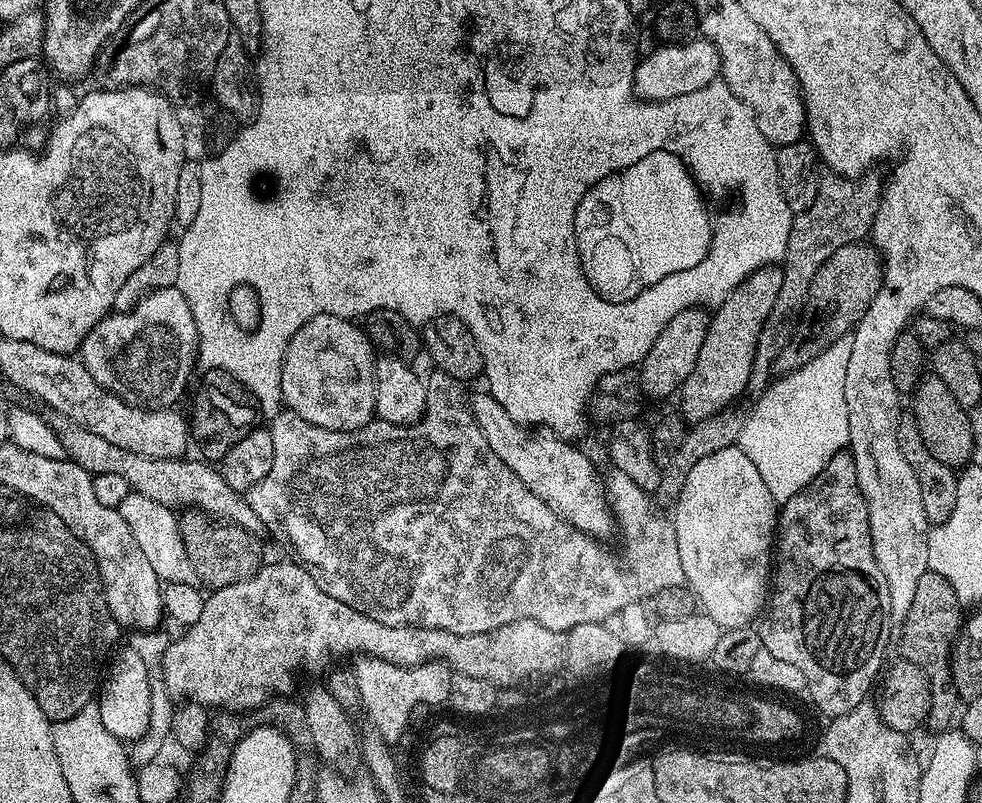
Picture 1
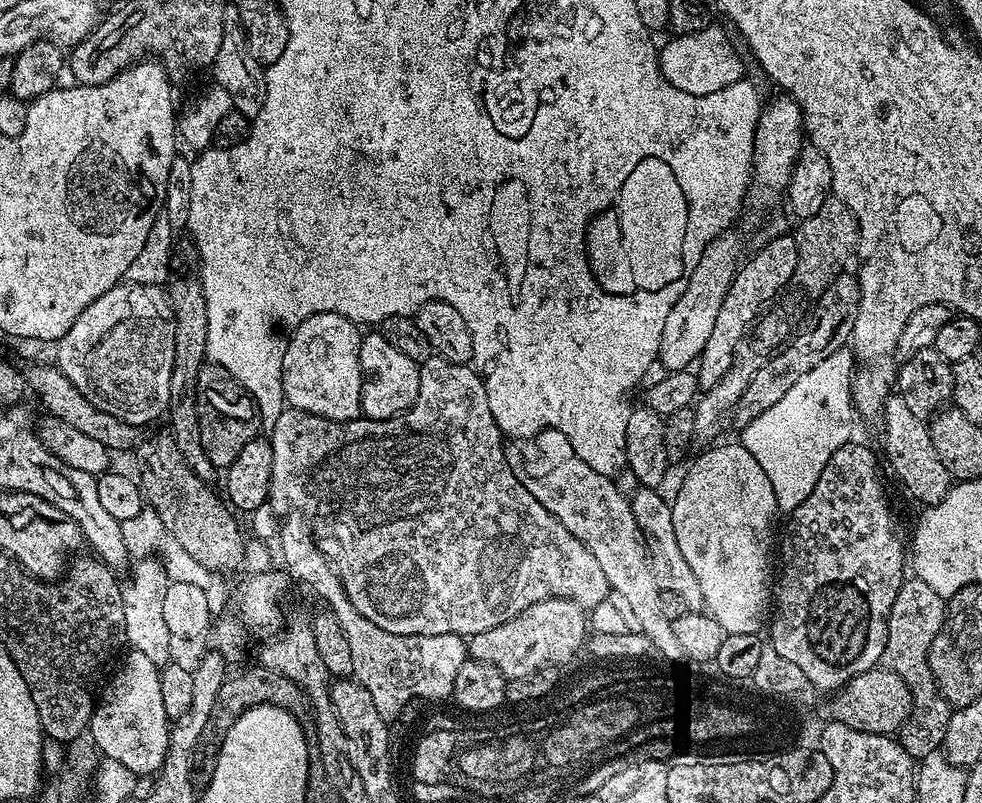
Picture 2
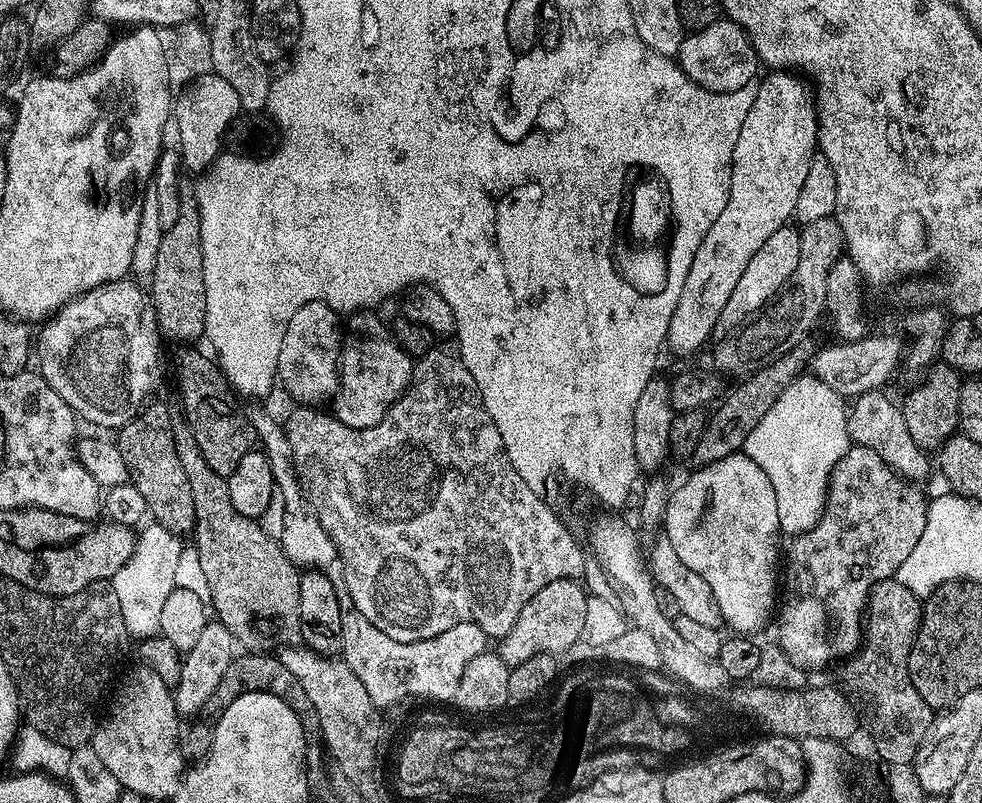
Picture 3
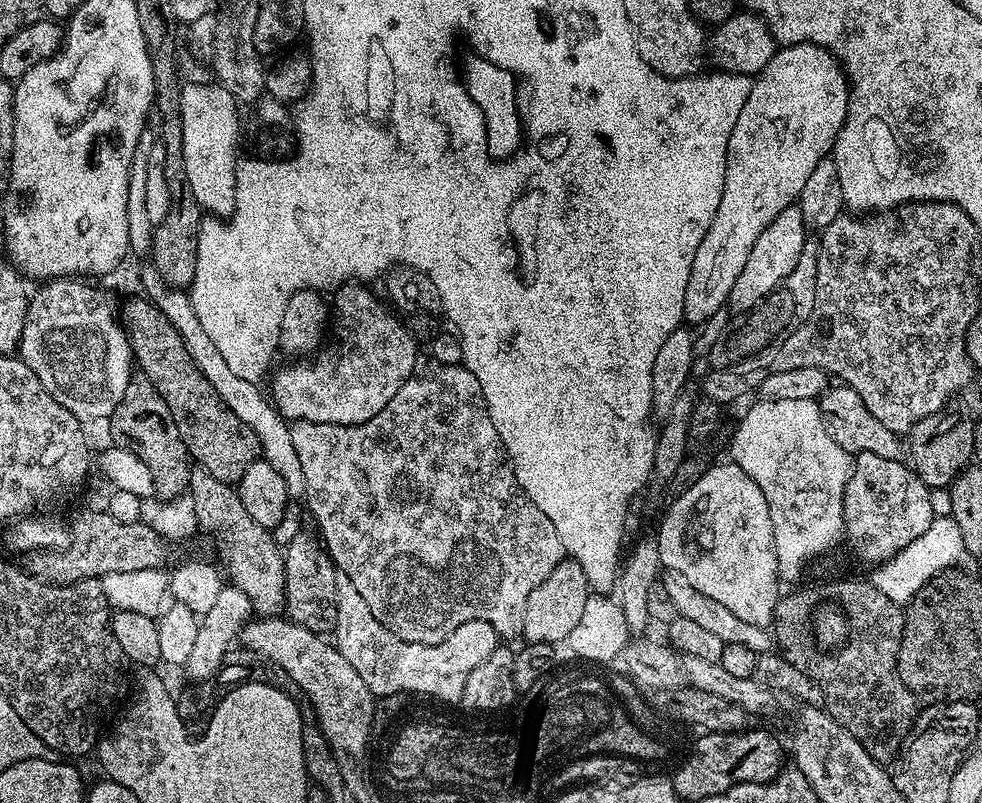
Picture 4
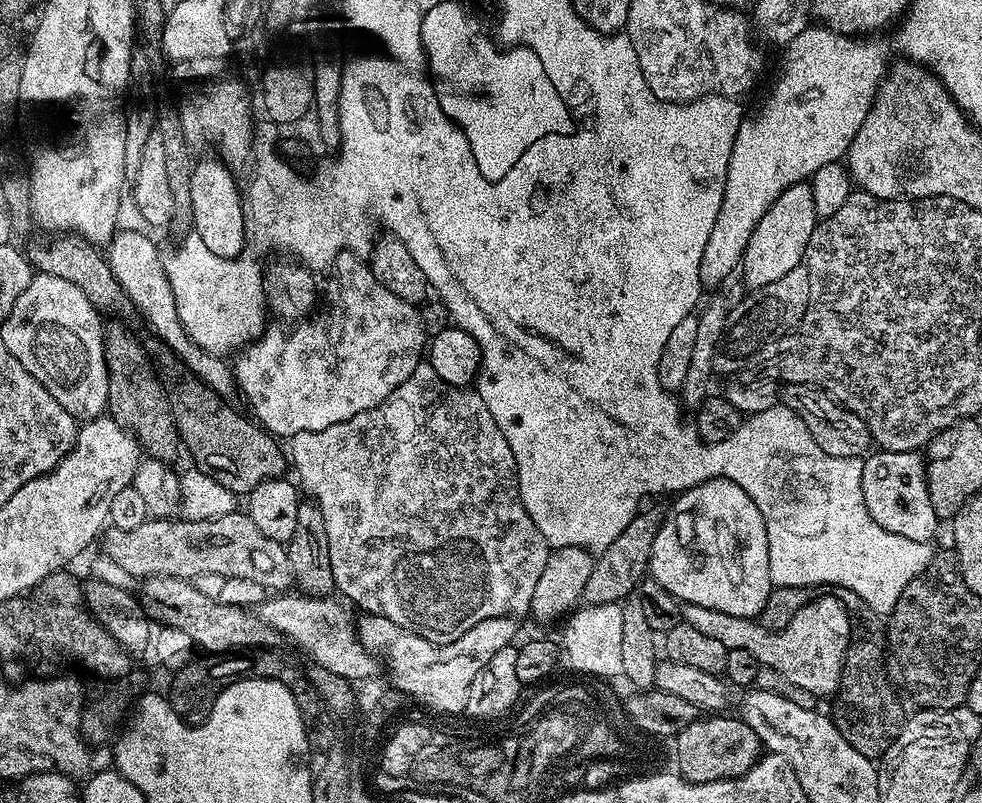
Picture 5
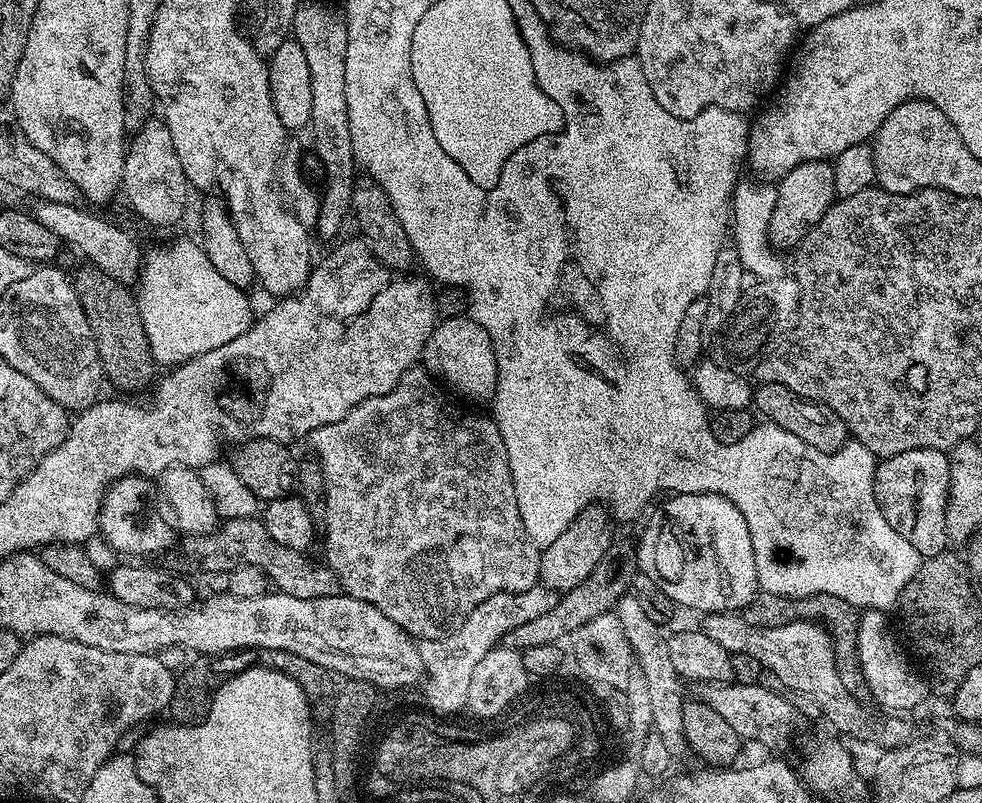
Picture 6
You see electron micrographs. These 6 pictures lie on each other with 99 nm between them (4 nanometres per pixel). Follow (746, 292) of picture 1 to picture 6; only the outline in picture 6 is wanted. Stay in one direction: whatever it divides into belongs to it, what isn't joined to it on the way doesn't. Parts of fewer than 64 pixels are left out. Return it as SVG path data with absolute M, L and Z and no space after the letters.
M826 160L802 162L802 166L794 166L794 170L779 177L776 192L777 202L774 204L768 236L779 249L792 250L837 199L834 190L834 163Z

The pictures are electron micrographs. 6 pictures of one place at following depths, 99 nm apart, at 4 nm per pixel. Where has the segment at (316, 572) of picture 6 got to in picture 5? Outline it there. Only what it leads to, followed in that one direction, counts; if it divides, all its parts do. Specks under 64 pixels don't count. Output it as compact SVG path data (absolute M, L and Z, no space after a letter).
M237 510L230 514L222 514L222 518L209 520L186 520L183 518L145 518L137 528L109 527L103 533L103 555L107 559L118 562L122 570L130 578L147 578L150 576L169 576L195 581L206 574L222 574L226 578L251 578L253 582L262 582L262 586L276 594L284 594L288 587L296 584L294 566L290 566L288 549L274 538L266 538L258 526L248 516L247 511Z

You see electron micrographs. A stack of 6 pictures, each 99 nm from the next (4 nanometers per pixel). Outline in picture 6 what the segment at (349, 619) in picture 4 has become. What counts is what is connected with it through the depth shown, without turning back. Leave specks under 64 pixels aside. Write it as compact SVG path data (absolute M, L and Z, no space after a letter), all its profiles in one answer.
M539 582L533 588L521 592L499 592L478 605L466 618L466 622L462 622L462 626L449 636L419 641L424 675L431 676L429 695L432 704L441 709L460 707L468 690L468 679L478 662L482 662L482 658L486 658L486 654L490 654L490 650L497 647L510 630L541 617L556 604L557 599L557 593Z

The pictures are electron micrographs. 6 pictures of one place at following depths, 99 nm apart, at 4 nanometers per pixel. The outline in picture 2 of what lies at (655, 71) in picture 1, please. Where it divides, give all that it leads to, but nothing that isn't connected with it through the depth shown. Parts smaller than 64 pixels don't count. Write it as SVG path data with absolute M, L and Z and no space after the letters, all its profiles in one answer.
M716 22L709 23L706 30L698 30L698 34L673 35L671 39L658 52L660 72L666 82L670 82L670 86L686 94L705 96L718 90L726 90L726 86L745 79L744 60L740 57L735 42L728 37L727 30L719 28Z

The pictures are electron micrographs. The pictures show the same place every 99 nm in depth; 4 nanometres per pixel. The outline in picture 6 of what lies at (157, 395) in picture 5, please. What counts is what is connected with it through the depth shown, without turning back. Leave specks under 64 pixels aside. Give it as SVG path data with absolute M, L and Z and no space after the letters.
M84 262L81 265L76 276L74 272L71 277L71 282L76 287L78 302L82 302L86 322L90 322L90 334L94 334L100 366L107 383L109 380L114 387L121 388L124 391L121 393L124 394L140 394L136 392L143 388L151 389L158 365L152 359L135 295L130 291L129 285L119 284L117 280L110 278L110 274L98 270L93 264Z

